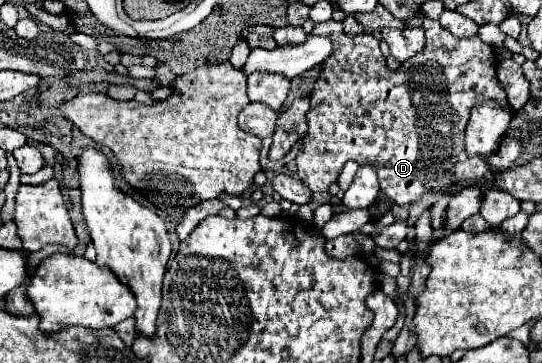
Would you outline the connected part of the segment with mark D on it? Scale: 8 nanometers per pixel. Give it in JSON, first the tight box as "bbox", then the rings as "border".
{"bbox":[294,17,520,229],"border":[[[424,17],[422,27],[426,31],[424,51],[408,59],[408,63],[402,63],[398,71],[390,71],[382,51],[378,51],[378,39],[374,39],[372,35],[360,33],[348,37],[344,33],[344,25],[334,19],[314,25],[312,35],[330,37],[334,51],[322,63],[320,77],[310,93],[310,111],[306,117],[308,131],[302,139],[298,155],[294,157],[298,177],[312,191],[328,191],[328,187],[336,183],[346,161],[356,161],[358,165],[374,165],[382,193],[396,205],[412,205],[424,193],[454,191],[454,185],[468,181],[470,185],[486,189],[482,191],[480,215],[492,229],[496,229],[502,225],[502,221],[514,217],[520,211],[520,201],[494,185],[494,175],[482,161],[482,157],[470,157],[466,153],[464,129],[470,109],[480,101],[496,101],[508,107],[506,93],[496,79],[498,59],[492,47],[482,43],[478,37],[458,39],[442,29],[438,21],[428,17]]]}

